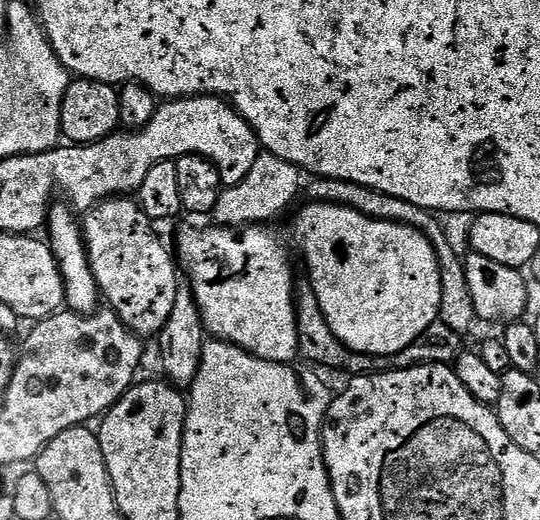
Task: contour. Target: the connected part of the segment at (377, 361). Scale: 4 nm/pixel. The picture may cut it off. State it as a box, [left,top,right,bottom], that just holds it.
[295,177,476,376]

